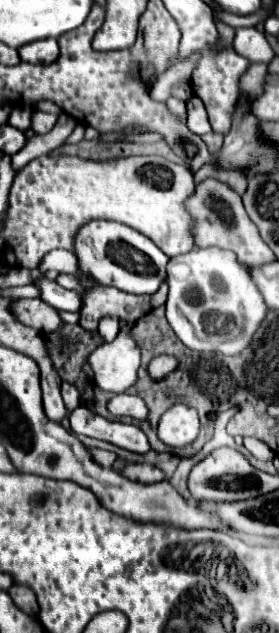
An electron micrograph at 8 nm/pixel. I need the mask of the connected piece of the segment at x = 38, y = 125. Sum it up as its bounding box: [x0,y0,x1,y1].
[32,110,58,134]

